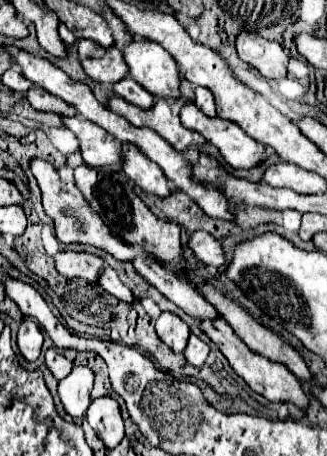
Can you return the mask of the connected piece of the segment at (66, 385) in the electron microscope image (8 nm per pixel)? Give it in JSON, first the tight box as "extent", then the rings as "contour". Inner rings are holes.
{"extent":[58,365,94,417],"contour":[[[74,365],[68,377],[58,383],[58,395],[68,415],[84,417],[90,405],[90,391],[94,383],[94,373],[90,367]]]}

